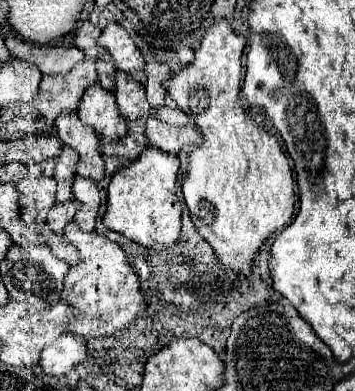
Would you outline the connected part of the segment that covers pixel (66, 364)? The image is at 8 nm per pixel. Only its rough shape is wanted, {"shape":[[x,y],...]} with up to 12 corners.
{"shape":[[66,333],[42,351],[46,375],[66,375],[86,359],[86,341]]}

